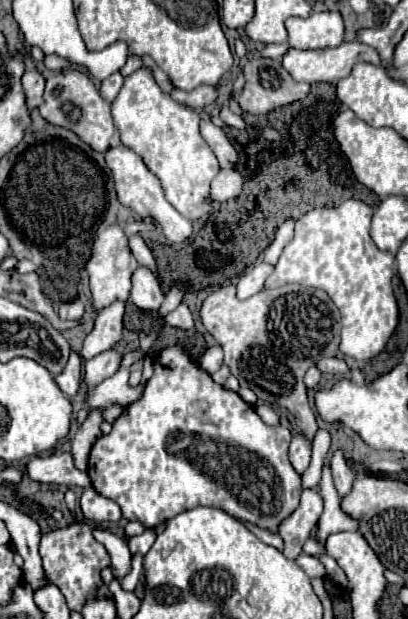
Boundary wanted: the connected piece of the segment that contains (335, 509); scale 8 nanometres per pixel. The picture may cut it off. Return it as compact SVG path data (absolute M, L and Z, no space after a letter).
M324 462L322 468L322 480L320 480L320 496L324 498L324 512L318 521L315 539L325 543L330 534L340 531L357 531L359 522L346 516L340 510L340 496L334 488L332 474L330 474L330 464Z

